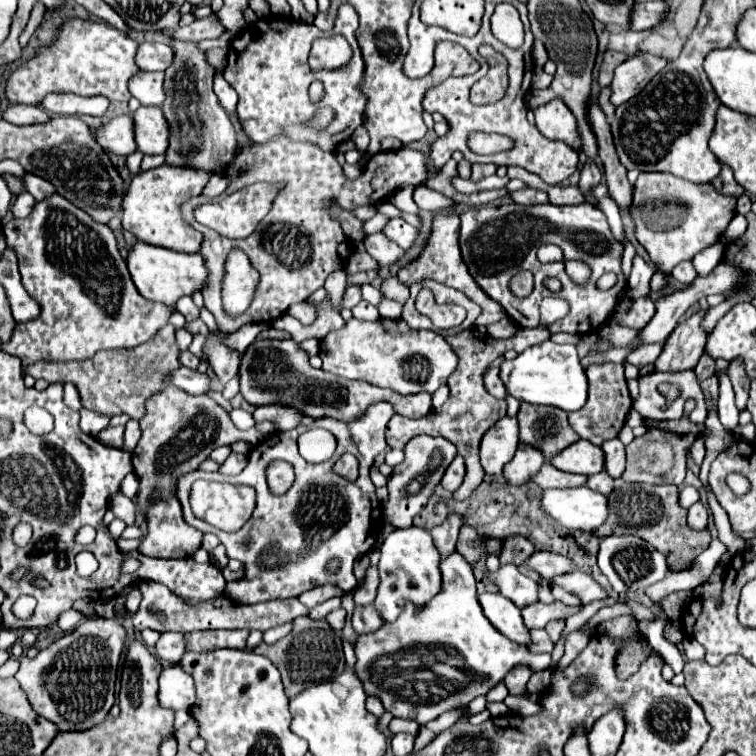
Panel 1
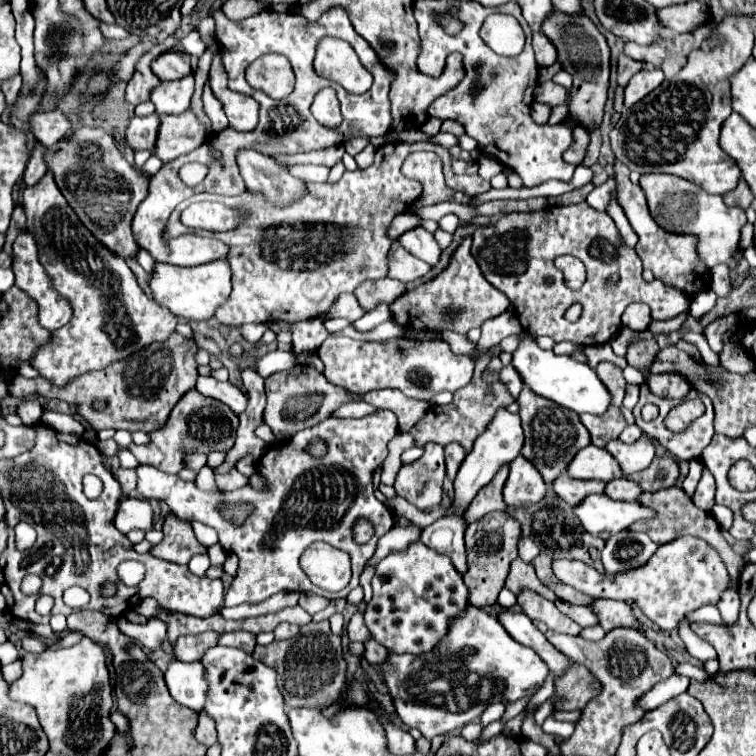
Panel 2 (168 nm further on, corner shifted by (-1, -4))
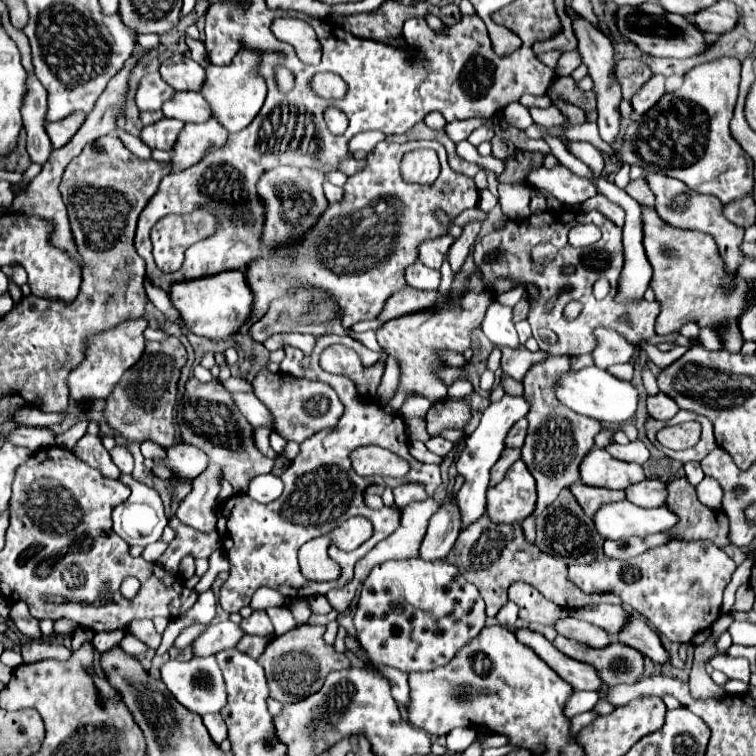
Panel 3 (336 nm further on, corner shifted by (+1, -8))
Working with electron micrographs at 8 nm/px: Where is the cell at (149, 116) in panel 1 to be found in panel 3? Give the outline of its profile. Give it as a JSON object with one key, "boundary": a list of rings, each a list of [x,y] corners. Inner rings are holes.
{"boundary":[[[215,119],[207,123],[187,123],[173,147],[173,171],[183,171],[199,163],[209,151],[223,147],[227,143],[227,137],[229,131],[225,131],[225,127],[221,127],[221,123]]]}

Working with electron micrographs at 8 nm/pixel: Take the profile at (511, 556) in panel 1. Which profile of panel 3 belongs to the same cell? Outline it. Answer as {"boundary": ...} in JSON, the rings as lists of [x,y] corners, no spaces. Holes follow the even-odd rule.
{"boundary":[[[513,583],[509,589],[509,597],[519,607],[519,619],[525,623],[553,625],[557,623],[557,619],[569,617],[565,609],[545,599],[541,593],[537,593],[527,583]]]}

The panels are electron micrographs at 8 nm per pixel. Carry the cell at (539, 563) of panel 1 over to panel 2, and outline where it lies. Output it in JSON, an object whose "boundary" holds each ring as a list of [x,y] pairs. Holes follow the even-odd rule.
{"boundary":[[[679,537],[667,545],[661,545],[647,565],[627,573],[607,577],[607,573],[597,573],[593,567],[575,559],[555,559],[553,573],[561,583],[575,587],[589,597],[605,597],[637,605],[665,631],[675,629],[679,621],[693,609],[707,603],[717,603],[721,591],[733,585],[733,579],[729,577],[717,551],[697,537]]]}

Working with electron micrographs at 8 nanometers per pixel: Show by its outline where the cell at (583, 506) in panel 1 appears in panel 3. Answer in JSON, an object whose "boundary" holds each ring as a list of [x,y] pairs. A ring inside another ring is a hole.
{"boundary":[[[619,501],[603,505],[593,521],[605,539],[625,539],[669,531],[675,527],[679,517],[667,507],[645,509],[629,501]]]}

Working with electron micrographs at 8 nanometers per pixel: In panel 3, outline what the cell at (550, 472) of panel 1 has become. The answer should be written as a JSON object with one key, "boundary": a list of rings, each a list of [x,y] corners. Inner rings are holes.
{"boundary":[[[573,483],[569,487],[573,491],[573,495],[577,497],[579,505],[583,507],[585,515],[593,517],[595,511],[605,505],[605,503],[613,503],[613,501],[623,501],[627,499],[625,491],[611,491],[611,489],[601,489],[601,487],[591,487],[591,485],[585,485],[585,483]]]}

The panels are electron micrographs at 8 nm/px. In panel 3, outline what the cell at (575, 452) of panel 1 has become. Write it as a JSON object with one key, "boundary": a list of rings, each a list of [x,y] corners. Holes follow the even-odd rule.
{"boundary":[[[593,449],[581,463],[581,481],[593,487],[627,489],[645,479],[645,471],[637,463],[621,463],[605,449]]]}

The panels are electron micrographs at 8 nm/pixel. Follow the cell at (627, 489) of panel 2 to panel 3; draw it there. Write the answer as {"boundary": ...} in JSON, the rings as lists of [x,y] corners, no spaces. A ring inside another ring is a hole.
{"boundary":[[[645,479],[625,489],[625,493],[627,499],[639,507],[663,507],[667,501],[667,483],[661,479]]]}

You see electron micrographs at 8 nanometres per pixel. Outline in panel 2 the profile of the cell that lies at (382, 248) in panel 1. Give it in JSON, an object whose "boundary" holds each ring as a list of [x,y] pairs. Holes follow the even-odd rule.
{"boundary":[[[397,241],[391,245],[391,251],[387,253],[387,267],[389,267],[389,273],[387,277],[391,279],[399,279],[403,283],[407,281],[415,281],[417,277],[425,275],[431,265],[413,257],[409,251],[405,251]]]}

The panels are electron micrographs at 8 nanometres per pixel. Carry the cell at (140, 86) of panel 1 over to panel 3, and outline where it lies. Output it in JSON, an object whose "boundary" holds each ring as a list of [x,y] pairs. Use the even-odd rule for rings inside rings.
{"boundary":[[[181,91],[163,105],[165,117],[181,119],[183,123],[205,123],[213,117],[213,111],[205,97],[195,91]]]}

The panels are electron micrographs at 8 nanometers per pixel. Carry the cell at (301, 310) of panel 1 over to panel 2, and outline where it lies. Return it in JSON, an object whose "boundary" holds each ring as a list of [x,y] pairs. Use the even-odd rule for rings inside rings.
{"boundary":[[[347,293],[347,295],[339,295],[339,299],[335,299],[333,307],[327,309],[327,313],[323,313],[323,317],[319,317],[319,319],[327,321],[327,319],[335,319],[335,317],[345,317],[353,323],[353,321],[361,318],[364,313],[359,303],[357,303],[355,295]]]}

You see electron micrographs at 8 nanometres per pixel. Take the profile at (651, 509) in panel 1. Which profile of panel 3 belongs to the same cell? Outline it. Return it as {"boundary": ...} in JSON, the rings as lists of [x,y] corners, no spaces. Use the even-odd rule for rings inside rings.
{"boundary":[[[673,479],[667,485],[669,497],[667,507],[679,515],[679,523],[667,531],[673,537],[695,541],[695,539],[709,539],[717,547],[729,545],[729,519],[721,521],[721,511],[713,511],[705,507],[695,493],[695,487],[685,479]]]}

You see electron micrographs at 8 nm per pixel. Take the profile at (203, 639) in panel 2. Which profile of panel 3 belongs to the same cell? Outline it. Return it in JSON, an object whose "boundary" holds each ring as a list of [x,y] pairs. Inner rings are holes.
{"boundary":[[[221,621],[221,623],[213,623],[209,625],[209,629],[205,629],[193,643],[193,651],[195,655],[215,655],[223,649],[231,649],[239,643],[239,639],[243,637],[243,629],[233,623],[233,621]]]}

